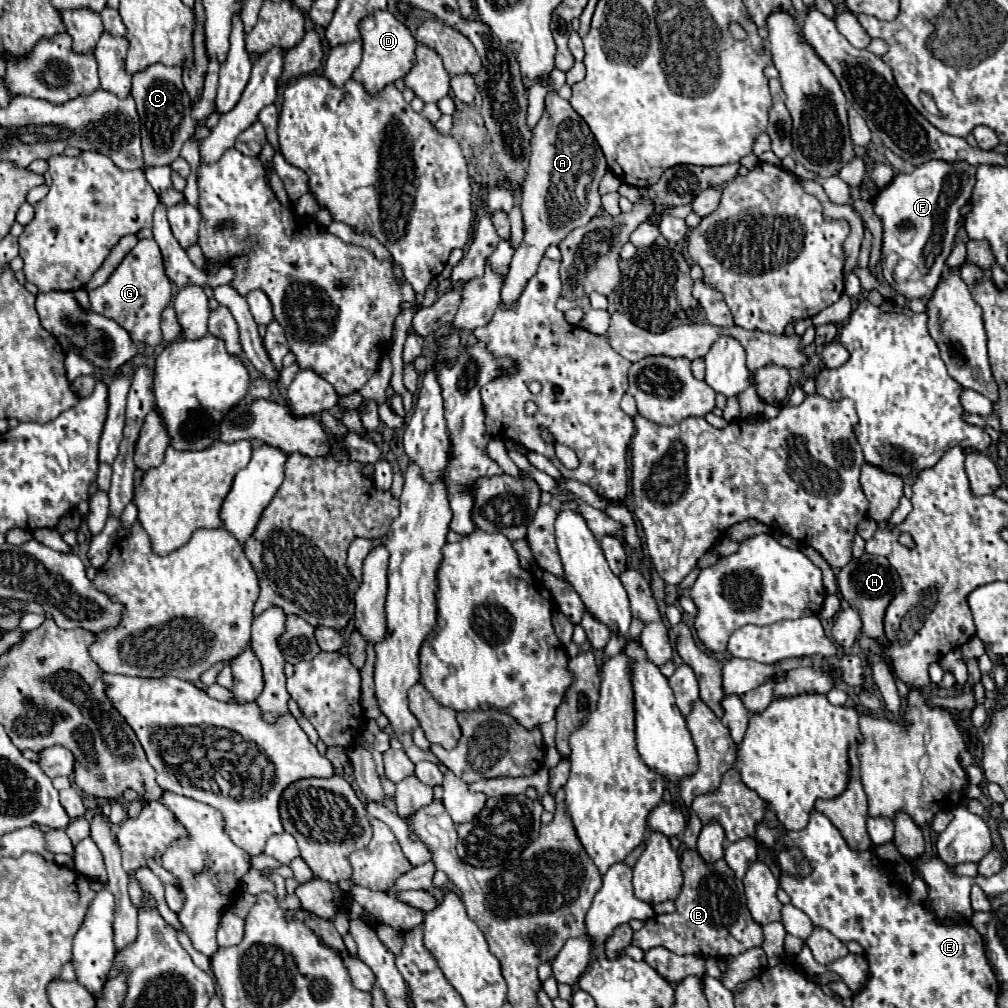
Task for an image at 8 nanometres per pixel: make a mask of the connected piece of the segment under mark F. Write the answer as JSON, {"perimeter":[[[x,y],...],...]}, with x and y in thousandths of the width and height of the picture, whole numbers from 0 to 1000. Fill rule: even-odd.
{"perimeter":[[[924,159],[922,163],[908,167],[906,173],[890,173],[884,183],[874,187],[868,194],[866,202],[878,228],[874,256],[876,274],[900,298],[922,296],[928,290],[938,258],[945,246],[949,226],[953,224],[951,206],[961,200],[967,185],[967,171],[969,167],[957,161],[938,163],[934,159]],[[892,260],[904,262],[904,272],[896,278],[888,276]]]}

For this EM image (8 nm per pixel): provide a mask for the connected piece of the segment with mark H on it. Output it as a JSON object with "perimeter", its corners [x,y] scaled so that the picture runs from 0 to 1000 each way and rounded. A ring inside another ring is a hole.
{"perimeter":[[[856,550],[852,556],[844,556],[830,569],[830,581],[832,581],[834,591],[842,597],[842,601],[852,607],[858,629],[866,631],[868,635],[878,637],[878,631],[874,631],[876,607],[882,595],[886,595],[886,591],[894,585],[894,575],[890,571],[890,565],[882,560],[882,556],[878,552],[864,552],[864,550]]]}

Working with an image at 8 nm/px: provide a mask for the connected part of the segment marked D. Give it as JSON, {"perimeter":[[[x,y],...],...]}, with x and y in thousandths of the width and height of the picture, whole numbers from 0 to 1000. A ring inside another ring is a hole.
{"perimeter":[[[384,10],[370,12],[364,18],[360,18],[356,22],[356,32],[358,32],[358,40],[360,40],[360,60],[348,77],[352,81],[360,83],[360,87],[366,93],[374,93],[384,83],[390,83],[392,79],[400,77],[408,69],[410,58],[412,58],[410,52],[412,52],[414,42],[410,38],[410,34],[406,32],[406,28]]]}

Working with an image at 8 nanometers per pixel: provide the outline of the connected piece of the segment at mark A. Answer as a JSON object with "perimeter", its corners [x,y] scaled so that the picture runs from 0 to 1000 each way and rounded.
{"perimeter":[[[553,93],[541,97],[541,111],[533,121],[527,137],[525,167],[519,179],[517,210],[521,218],[521,236],[515,248],[509,252],[507,266],[499,276],[497,284],[497,306],[511,306],[523,278],[531,274],[535,260],[543,244],[557,240],[570,226],[584,222],[584,218],[594,210],[594,179],[604,171],[600,155],[590,141],[584,125],[572,115],[566,103]]]}

